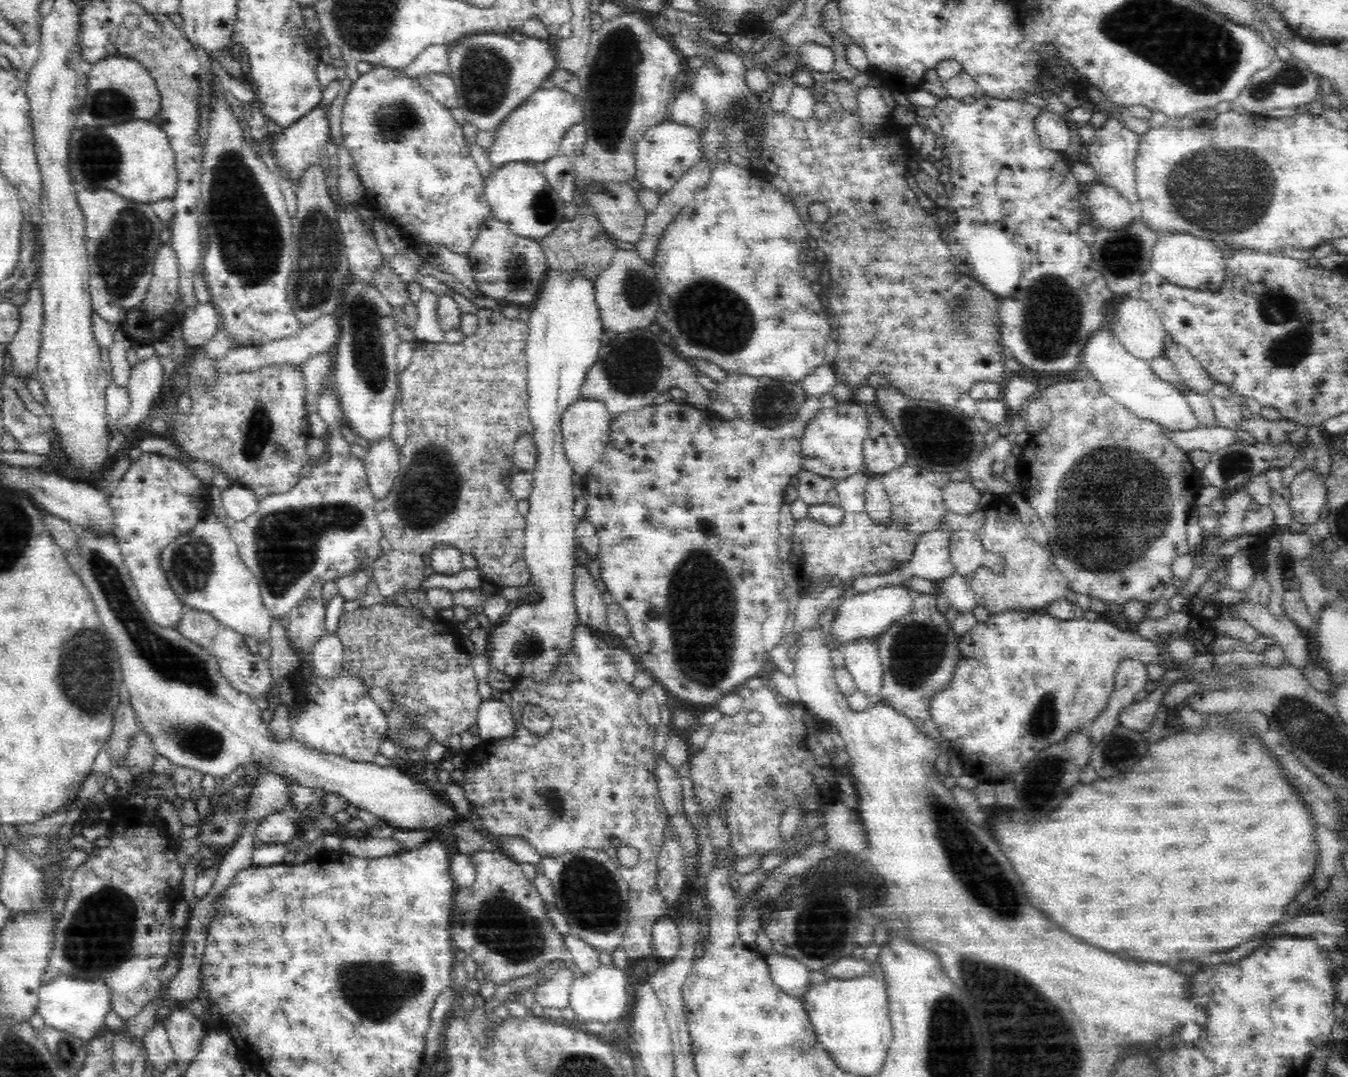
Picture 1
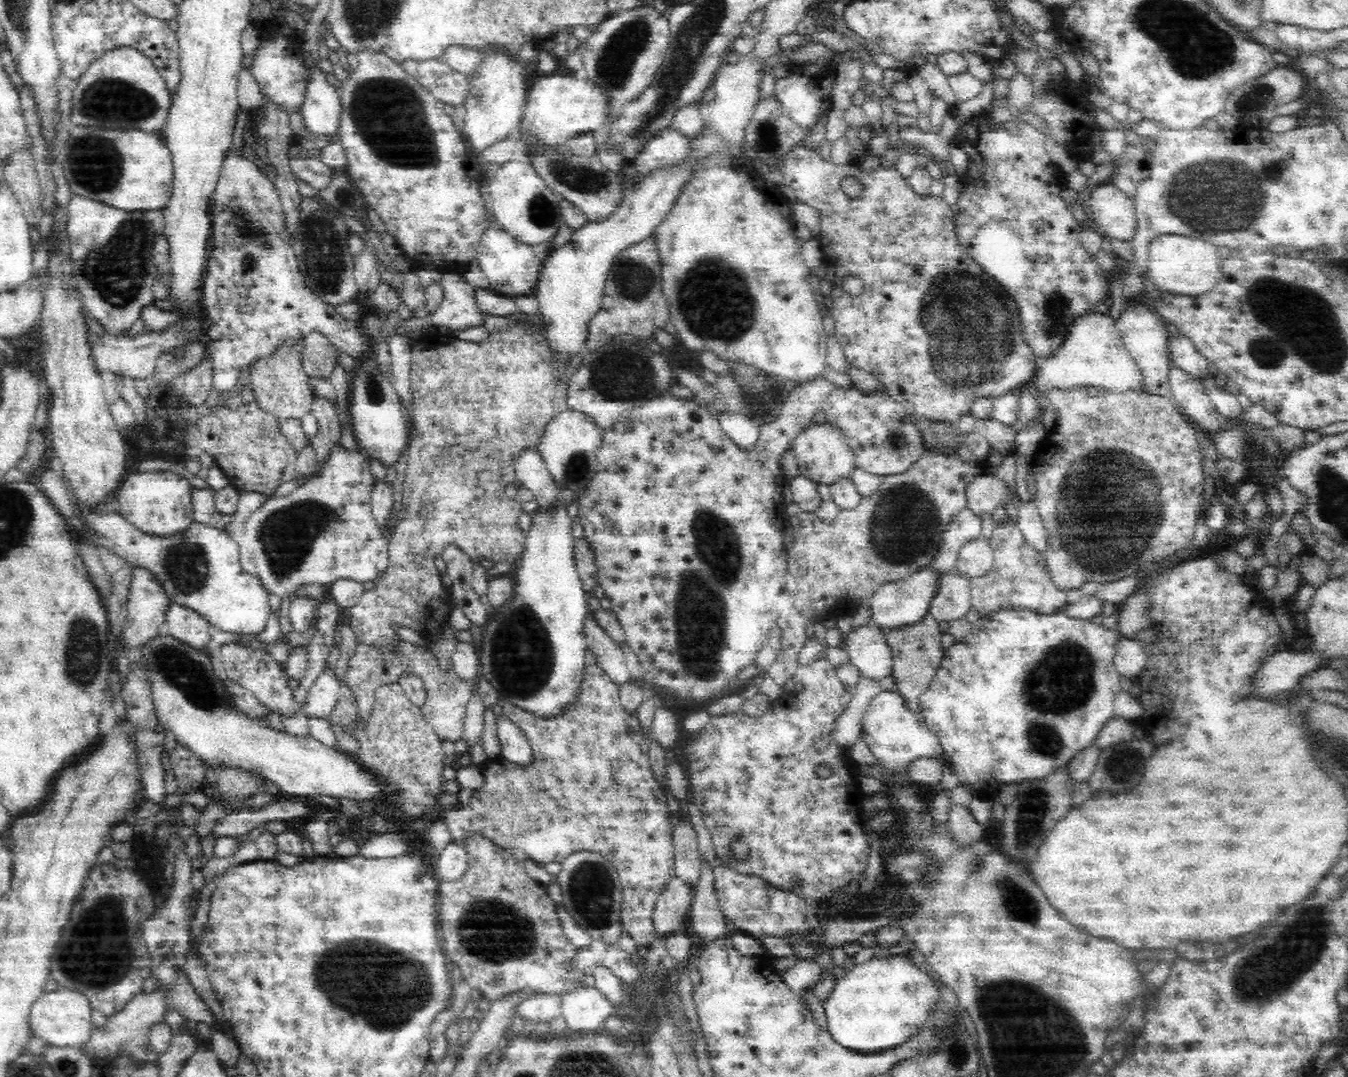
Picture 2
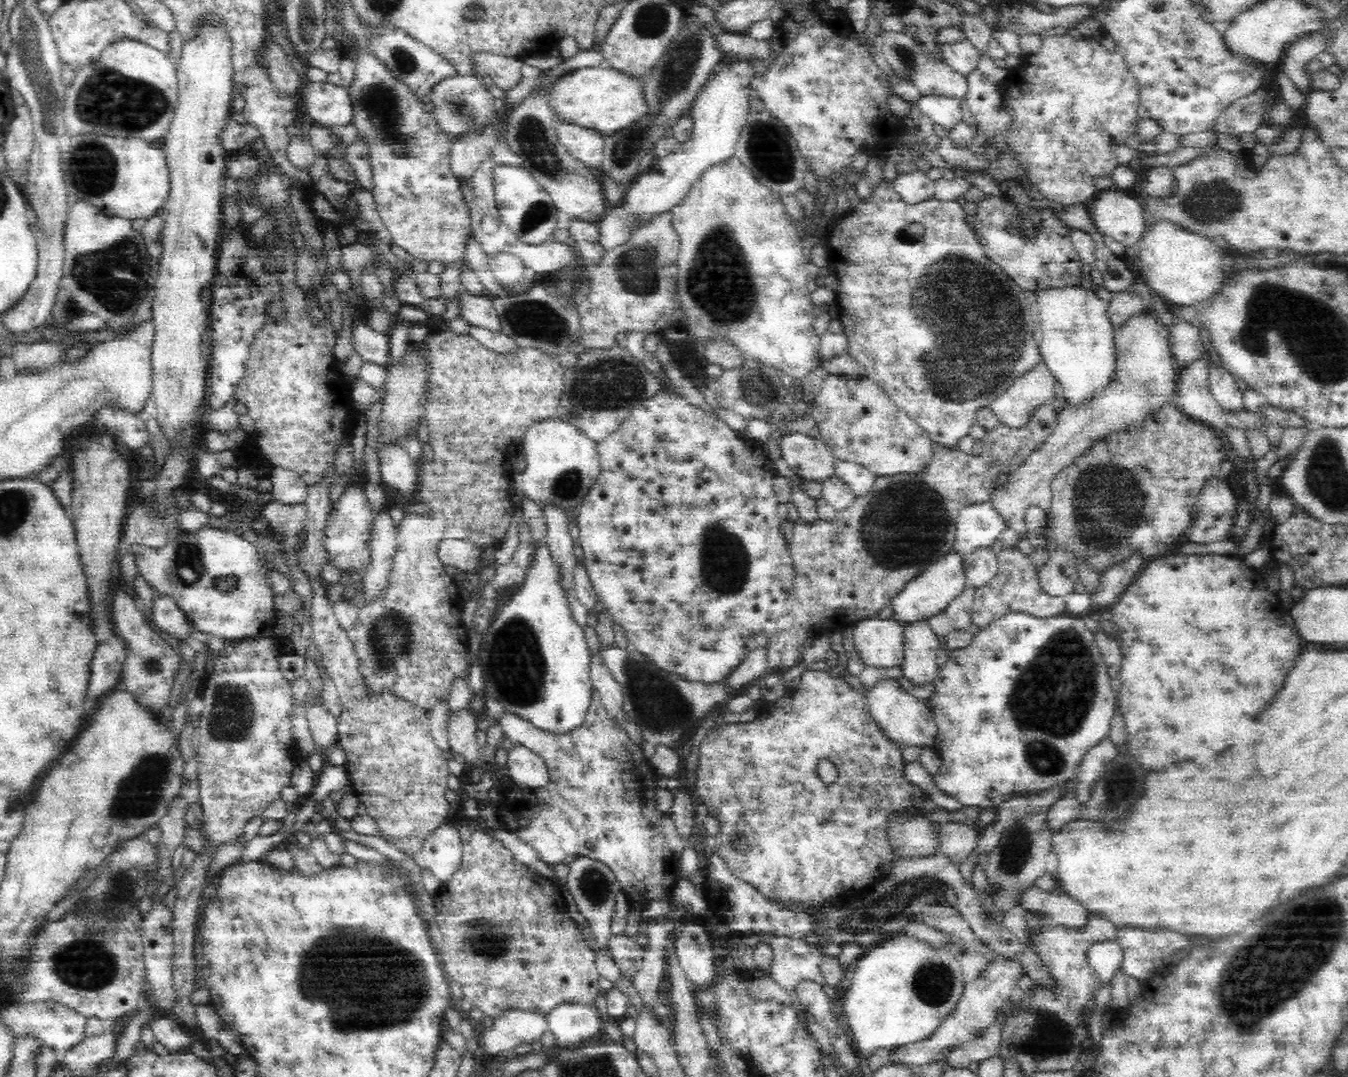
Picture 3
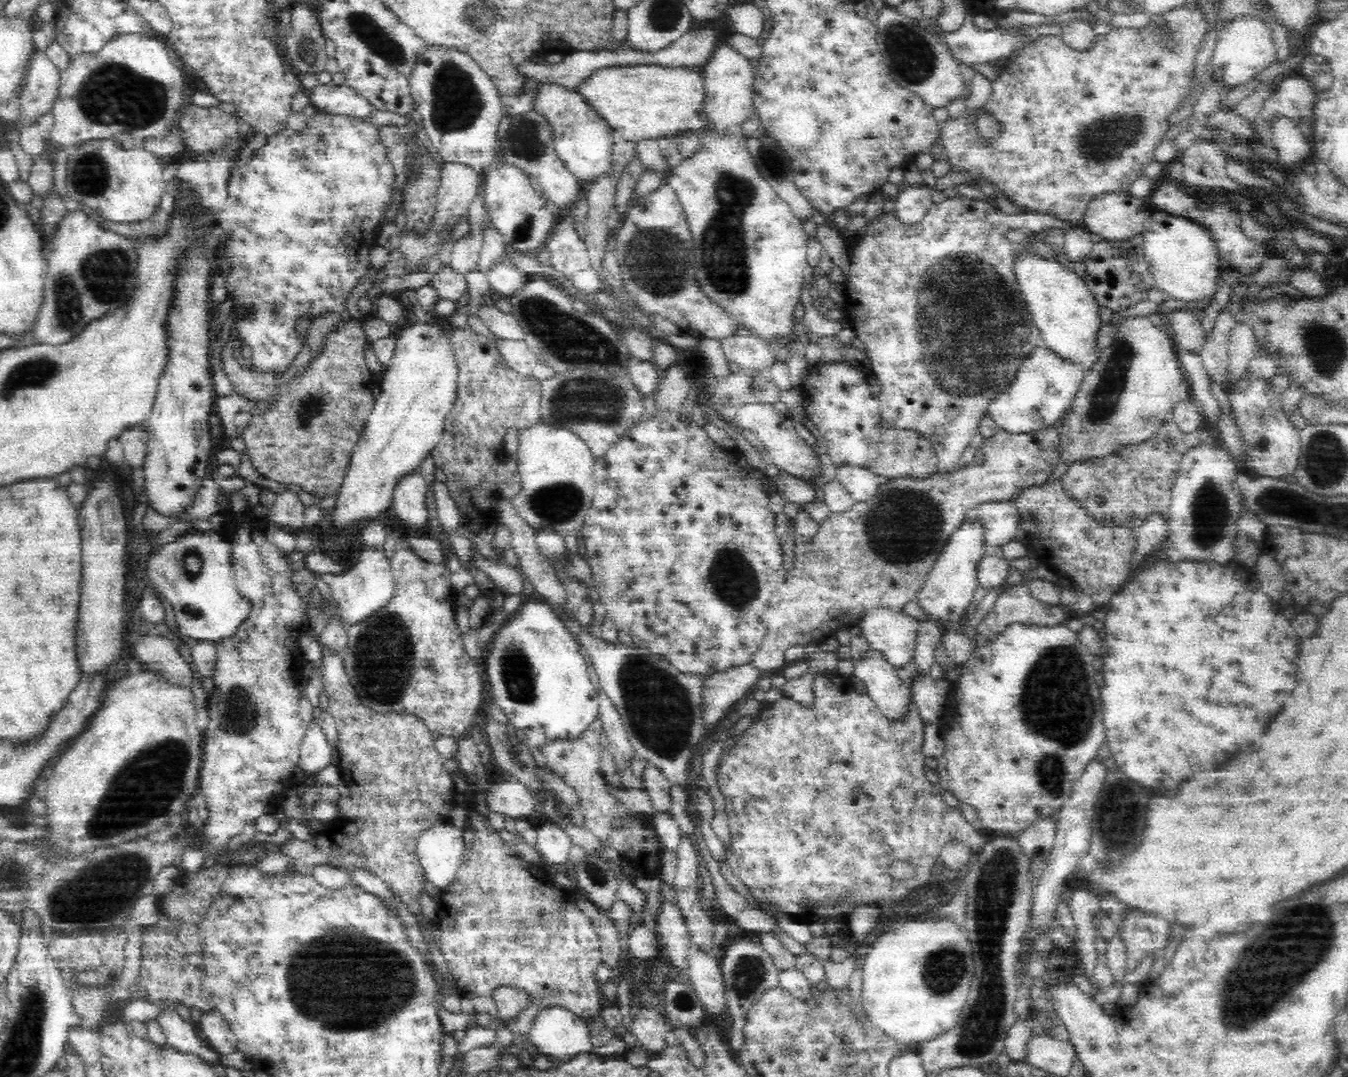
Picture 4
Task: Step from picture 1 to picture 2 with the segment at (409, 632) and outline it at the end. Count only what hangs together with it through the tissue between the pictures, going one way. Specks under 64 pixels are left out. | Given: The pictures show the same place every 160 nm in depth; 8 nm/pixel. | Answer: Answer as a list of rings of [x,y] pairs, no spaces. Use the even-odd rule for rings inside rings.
[[[357,644],[346,677],[357,696],[361,712],[370,712],[375,703],[375,689],[381,684],[397,682],[396,676],[398,663],[394,663],[394,656],[378,655],[370,647]],[[406,645],[406,652],[410,655],[409,662],[413,664],[415,671],[421,674],[429,688],[429,698],[421,707],[425,719],[430,723],[436,735],[442,740],[458,742],[464,738],[464,717],[466,716],[466,705],[470,702],[473,688],[468,683],[458,681],[450,669],[448,672],[442,672],[437,668],[435,657],[426,649],[414,649],[412,645]]]

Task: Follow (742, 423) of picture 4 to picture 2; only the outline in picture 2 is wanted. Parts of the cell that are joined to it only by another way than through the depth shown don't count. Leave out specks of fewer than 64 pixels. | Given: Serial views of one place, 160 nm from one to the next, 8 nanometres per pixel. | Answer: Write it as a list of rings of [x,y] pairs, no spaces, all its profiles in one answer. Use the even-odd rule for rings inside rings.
[[[808,424],[791,440],[790,448],[794,457],[794,464],[803,476],[817,484],[830,484],[836,480],[848,477],[854,467],[852,452],[843,442],[842,435],[832,427],[818,424]]]

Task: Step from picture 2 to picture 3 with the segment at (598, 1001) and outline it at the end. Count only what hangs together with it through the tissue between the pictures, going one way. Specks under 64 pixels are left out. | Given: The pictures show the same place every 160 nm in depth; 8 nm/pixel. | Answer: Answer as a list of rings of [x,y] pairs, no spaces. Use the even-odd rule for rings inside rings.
[[[562,1004],[555,1007],[550,1012],[543,1015],[546,1019],[546,1028],[544,1031],[550,1032],[554,1038],[554,1044],[558,1049],[575,1049],[580,1046],[584,1040],[590,1039],[594,1034],[600,1032],[601,1019],[595,1006],[584,1008],[579,1006],[572,1006],[570,1004]]]

